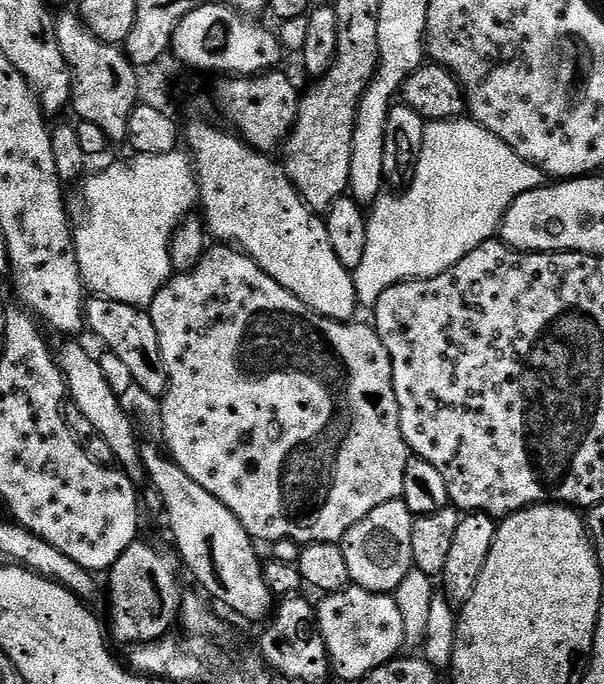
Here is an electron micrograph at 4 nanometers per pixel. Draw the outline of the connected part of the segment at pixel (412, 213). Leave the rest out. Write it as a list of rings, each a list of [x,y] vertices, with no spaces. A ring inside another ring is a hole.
[[[453,118],[451,120],[433,120],[424,129],[422,154],[418,171],[414,178],[399,193],[400,200],[392,201],[388,194],[376,197],[367,213],[368,233],[366,234],[366,254],[362,254],[362,262],[354,270],[356,281],[356,299],[361,305],[375,306],[378,298],[382,298],[382,290],[390,290],[403,280],[421,280],[434,278],[450,266],[462,262],[470,250],[482,246],[499,233],[500,223],[510,210],[514,198],[526,194],[535,188],[543,188],[546,180],[543,175],[536,176],[503,176],[500,172],[512,172],[516,164],[520,168],[529,167],[528,160],[514,154],[502,138],[490,134],[481,124],[471,118]],[[468,155],[472,160],[480,160],[480,168],[484,172],[440,172],[448,159],[460,160]]]

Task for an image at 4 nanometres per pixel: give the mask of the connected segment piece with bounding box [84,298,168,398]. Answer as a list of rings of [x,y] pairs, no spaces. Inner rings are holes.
[[[92,298],[84,306],[84,323],[104,343],[109,352],[118,354],[122,363],[130,369],[133,385],[148,396],[159,398],[168,388],[166,366],[162,362],[162,346],[158,346],[158,330],[154,330],[151,311],[135,308],[126,302],[114,302]]]

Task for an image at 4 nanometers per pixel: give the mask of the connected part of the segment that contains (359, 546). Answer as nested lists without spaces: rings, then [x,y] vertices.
[[[403,499],[391,500],[378,510],[370,510],[362,522],[358,522],[339,541],[342,554],[346,554],[348,579],[357,588],[371,592],[395,593],[396,588],[406,578],[412,568],[412,551],[410,550],[410,530],[413,514]]]

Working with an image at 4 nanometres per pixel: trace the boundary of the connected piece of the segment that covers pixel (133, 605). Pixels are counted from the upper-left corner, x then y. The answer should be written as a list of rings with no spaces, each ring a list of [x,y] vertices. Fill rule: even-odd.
[[[138,538],[122,552],[106,578],[106,590],[110,592],[110,634],[123,646],[163,639],[172,624],[177,623],[182,606],[179,582],[182,562],[179,555],[171,549],[168,551],[158,544],[143,540]]]

